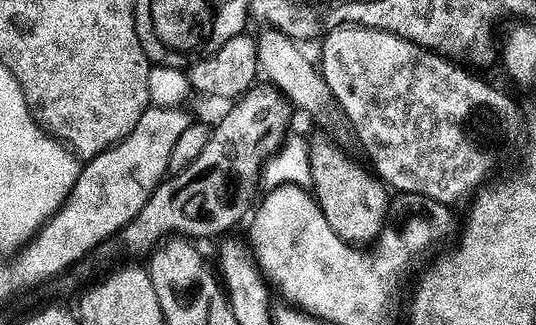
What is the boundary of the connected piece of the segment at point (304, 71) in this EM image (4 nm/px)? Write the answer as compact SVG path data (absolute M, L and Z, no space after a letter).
M266 29L263 34L258 35L258 62L260 75L273 88L279 90L281 94L299 109L309 114L319 122L329 122L339 116L339 106L331 94L330 87L327 86L325 77L321 75L320 69L305 56L304 50L297 42L290 39L283 33Z

